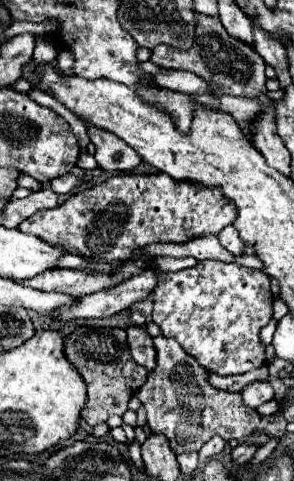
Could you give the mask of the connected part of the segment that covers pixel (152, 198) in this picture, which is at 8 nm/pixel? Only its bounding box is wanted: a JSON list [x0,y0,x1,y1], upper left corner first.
[18,172,236,262]

